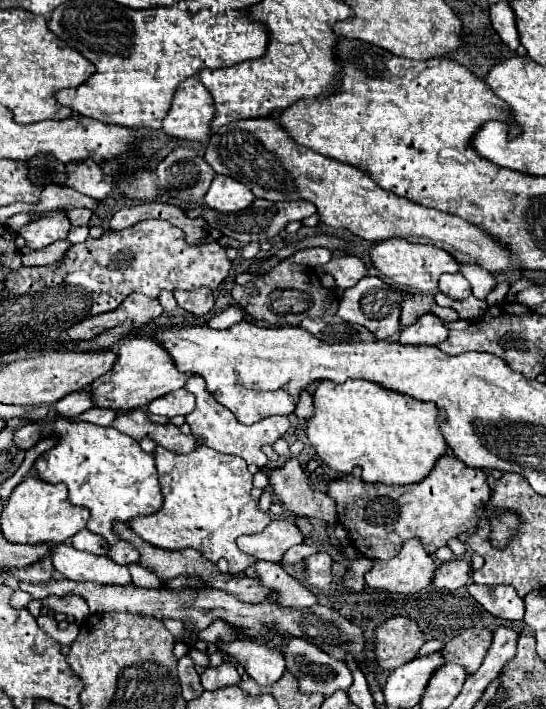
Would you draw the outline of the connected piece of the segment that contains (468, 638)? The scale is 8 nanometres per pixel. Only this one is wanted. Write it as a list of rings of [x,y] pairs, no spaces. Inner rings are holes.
[[[468,628],[450,640],[444,646],[442,654],[448,662],[456,662],[456,664],[464,666],[468,674],[474,674],[480,668],[490,644],[492,644],[492,632],[490,630]]]

